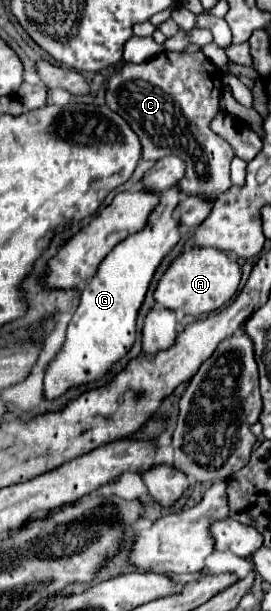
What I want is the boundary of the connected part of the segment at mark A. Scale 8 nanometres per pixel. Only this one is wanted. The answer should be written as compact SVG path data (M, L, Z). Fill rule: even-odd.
M184 248L184 252L172 262L168 272L160 278L154 298L168 310L180 310L188 316L206 316L226 306L238 290L240 266L230 254L216 252L216 248Z

